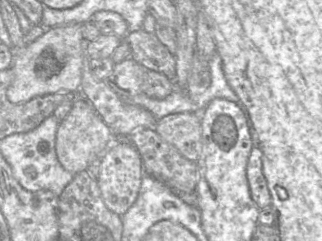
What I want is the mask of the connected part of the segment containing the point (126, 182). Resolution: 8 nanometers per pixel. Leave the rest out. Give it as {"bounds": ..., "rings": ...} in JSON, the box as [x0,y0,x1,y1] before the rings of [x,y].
{"bounds":[96,139,144,216],"rings":[[[116,139],[101,156],[96,179],[106,207],[122,216],[138,197],[144,166],[137,149],[127,140]]]}

